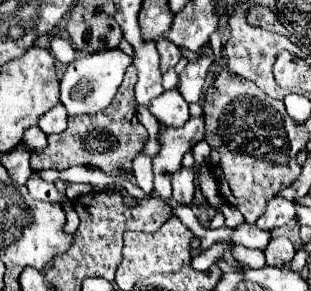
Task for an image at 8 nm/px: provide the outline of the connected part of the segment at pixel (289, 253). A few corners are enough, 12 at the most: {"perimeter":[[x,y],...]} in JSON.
{"perimeter":[[275,237],[265,255],[267,265],[285,267],[295,249],[287,237]]}

